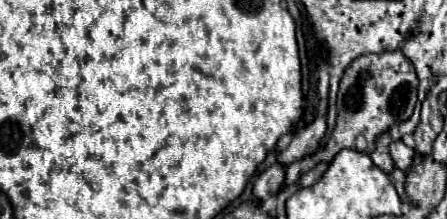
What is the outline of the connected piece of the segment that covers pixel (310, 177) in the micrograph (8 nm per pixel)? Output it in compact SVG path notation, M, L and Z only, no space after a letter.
M318 164L318 166L314 166L312 170L308 170L306 174L304 174L304 178L300 178L300 182L298 182L298 186L300 188L306 188L306 186L312 186L324 172L326 172L326 166L328 164Z

